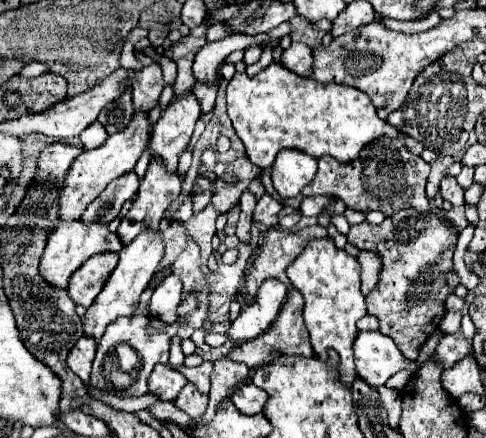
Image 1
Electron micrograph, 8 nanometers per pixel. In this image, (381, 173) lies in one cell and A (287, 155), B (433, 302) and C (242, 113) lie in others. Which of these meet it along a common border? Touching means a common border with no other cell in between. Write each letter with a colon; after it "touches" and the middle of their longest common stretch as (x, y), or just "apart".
A: touches (313, 176)
B: touches (408, 208)
C: touches (368, 144)

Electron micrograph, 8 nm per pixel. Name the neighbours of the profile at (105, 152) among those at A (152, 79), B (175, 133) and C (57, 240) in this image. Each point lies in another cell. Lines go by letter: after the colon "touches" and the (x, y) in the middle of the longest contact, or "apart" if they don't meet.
A: touches (141, 112)
B: touches (149, 137)
C: touches (69, 220)

